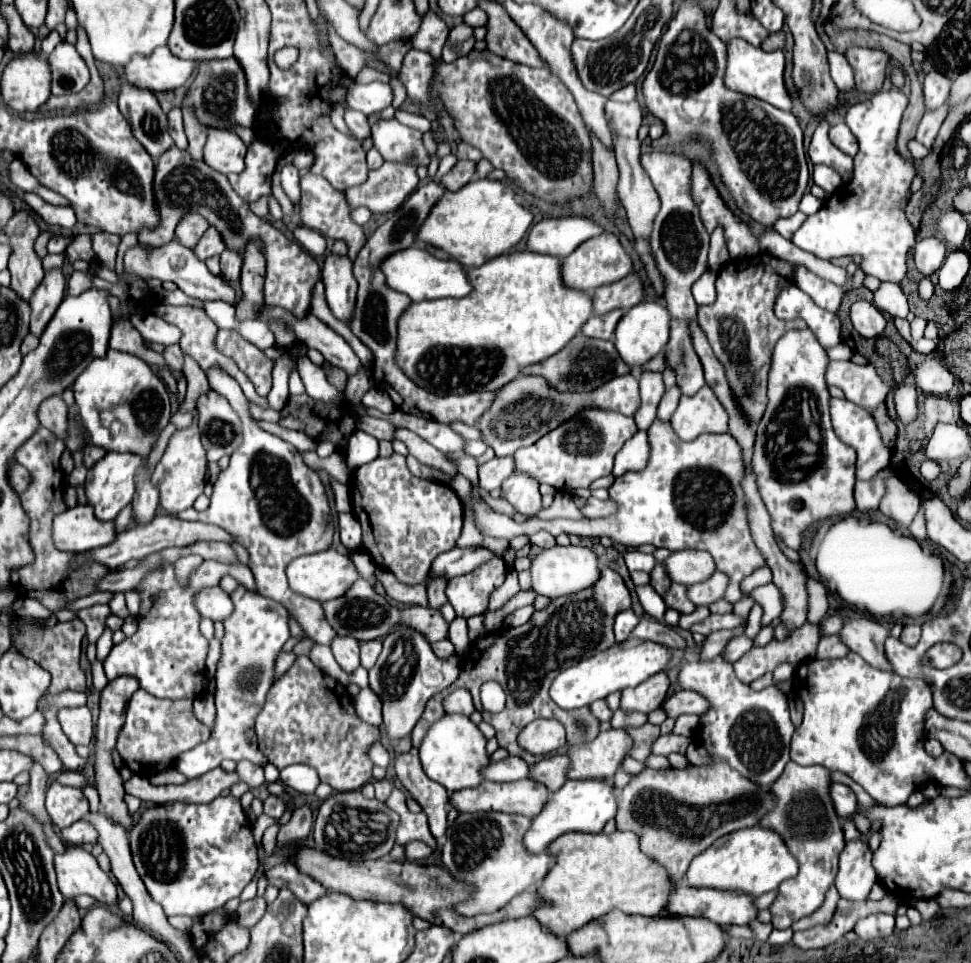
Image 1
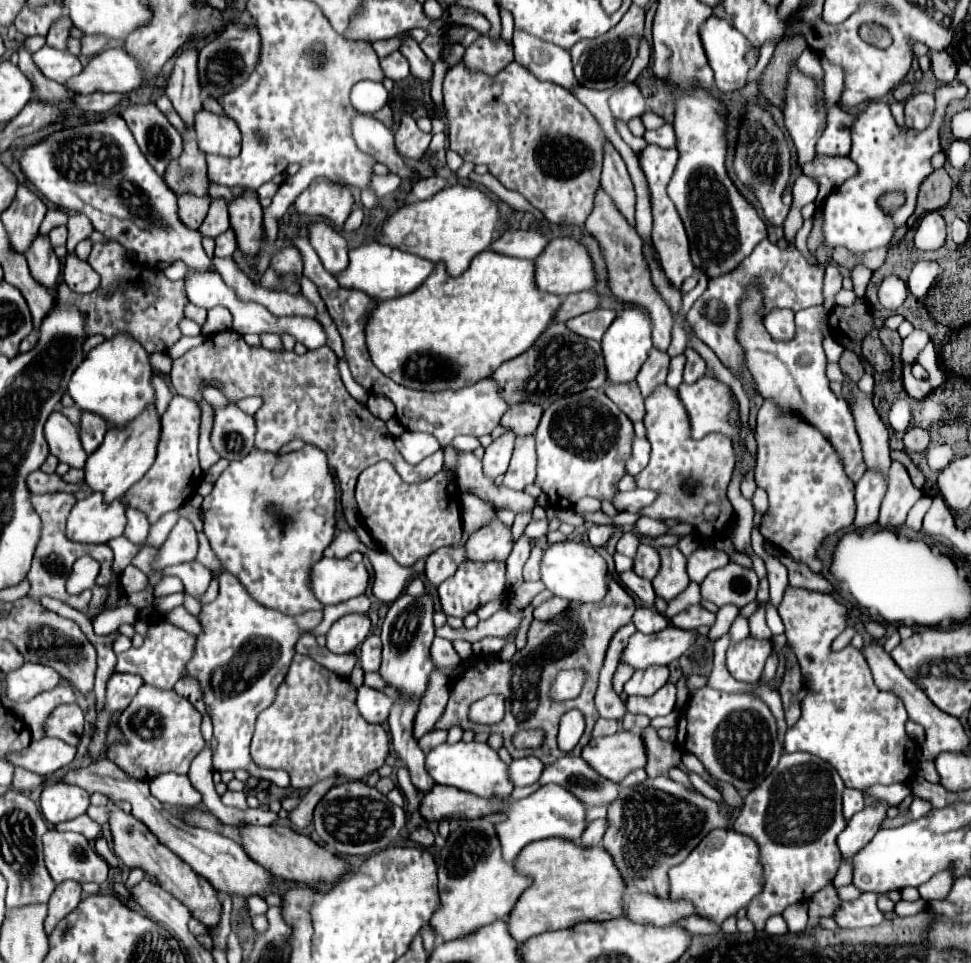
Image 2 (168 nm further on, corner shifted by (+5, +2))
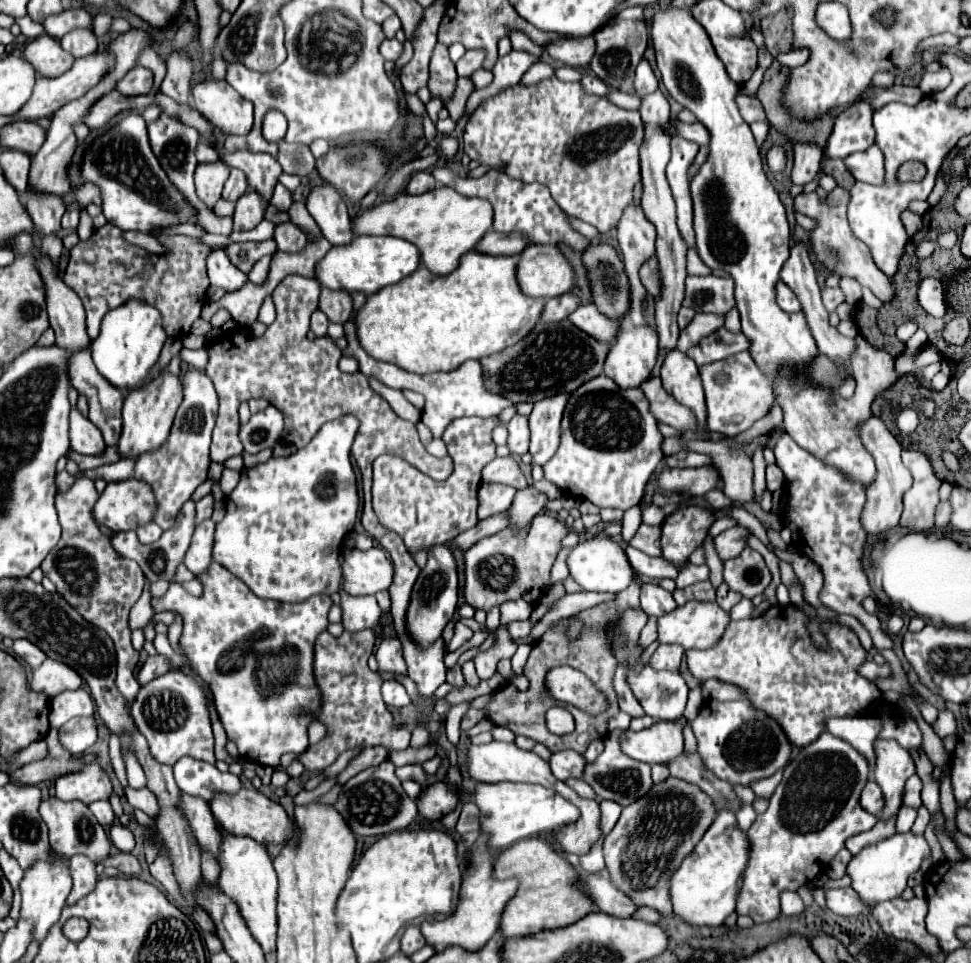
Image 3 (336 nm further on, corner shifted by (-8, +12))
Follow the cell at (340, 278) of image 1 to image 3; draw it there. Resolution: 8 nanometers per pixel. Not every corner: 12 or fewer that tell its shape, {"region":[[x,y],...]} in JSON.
{"region":[[328,183],[310,187],[306,209],[332,245],[352,241],[340,191]]}

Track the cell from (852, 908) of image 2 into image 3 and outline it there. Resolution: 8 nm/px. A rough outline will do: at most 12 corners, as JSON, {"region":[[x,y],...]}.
{"region":[[852,887],[826,891],[836,915],[860,915],[864,903]]}

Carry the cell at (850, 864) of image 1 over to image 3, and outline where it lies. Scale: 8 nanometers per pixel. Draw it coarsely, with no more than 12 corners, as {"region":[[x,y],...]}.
{"region":[[894,739],[874,741],[874,781],[892,817],[902,789],[916,773],[914,761]]}

